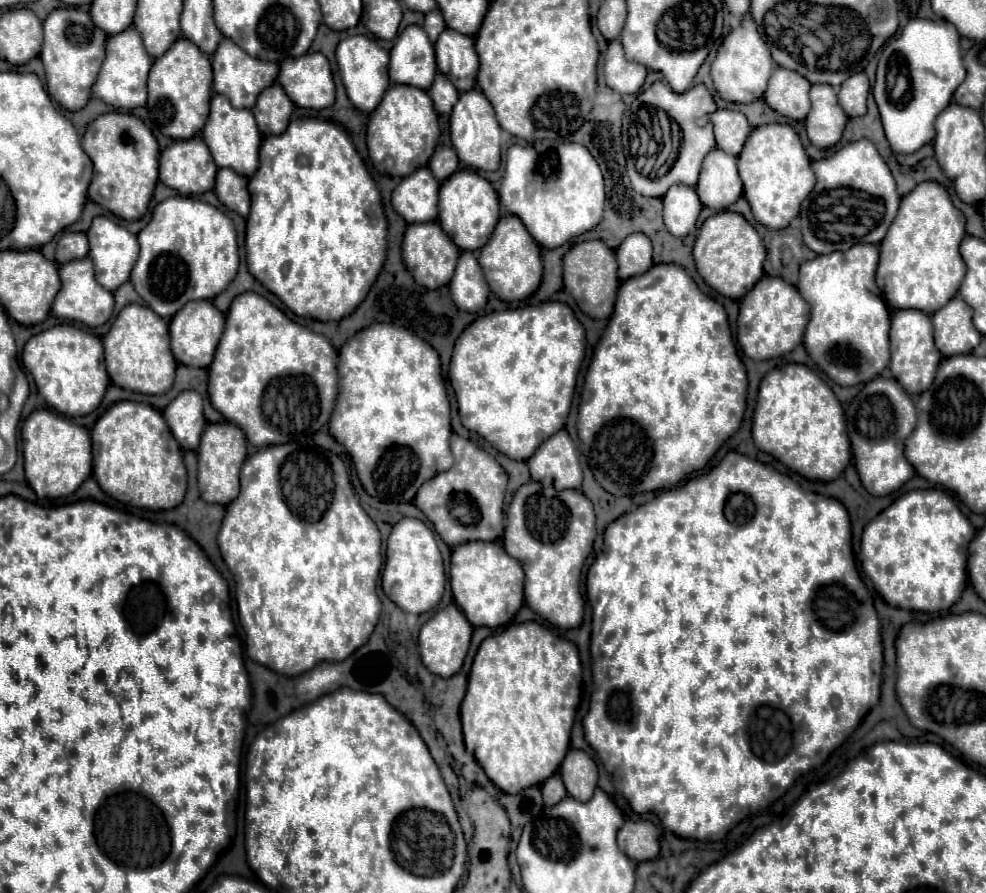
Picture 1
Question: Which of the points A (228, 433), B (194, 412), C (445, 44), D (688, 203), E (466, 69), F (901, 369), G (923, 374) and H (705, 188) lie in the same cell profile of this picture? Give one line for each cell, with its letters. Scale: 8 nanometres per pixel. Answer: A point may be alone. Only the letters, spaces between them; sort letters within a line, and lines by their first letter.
A
B
C E
D
F G
H

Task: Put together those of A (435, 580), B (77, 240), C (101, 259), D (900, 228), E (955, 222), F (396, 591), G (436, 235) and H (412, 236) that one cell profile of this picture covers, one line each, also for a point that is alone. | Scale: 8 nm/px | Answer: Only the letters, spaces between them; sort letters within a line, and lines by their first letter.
A F
B
C
D E
G H

